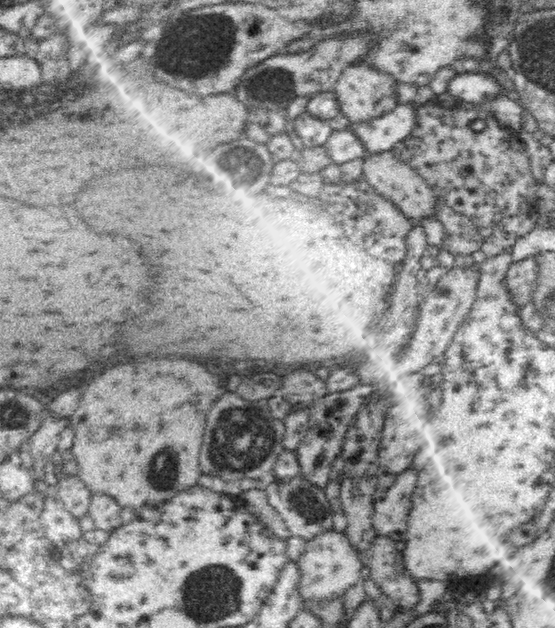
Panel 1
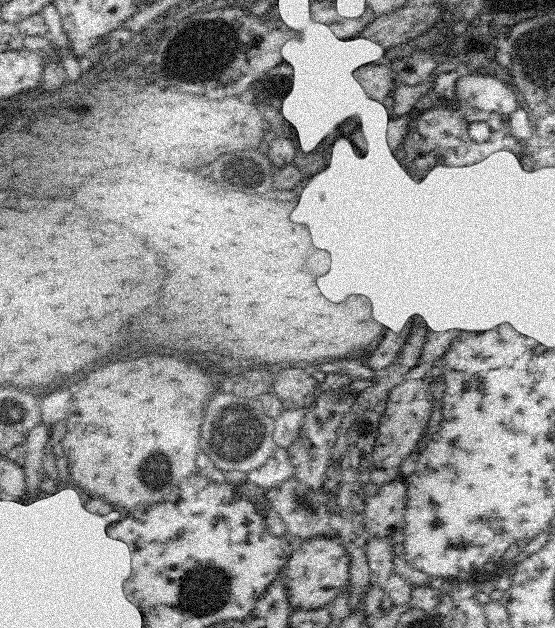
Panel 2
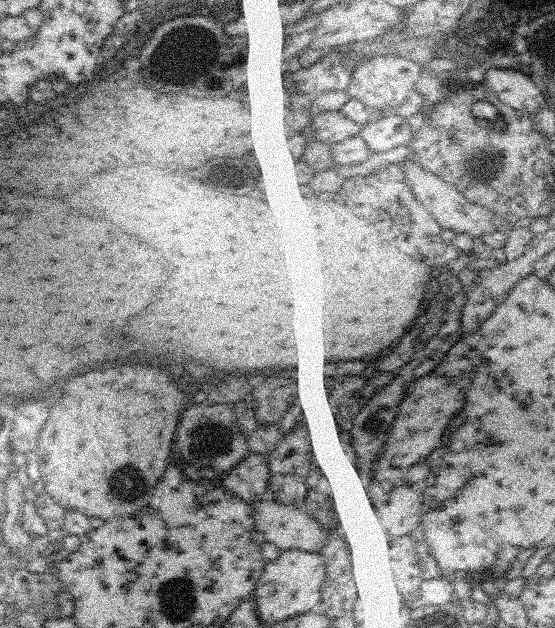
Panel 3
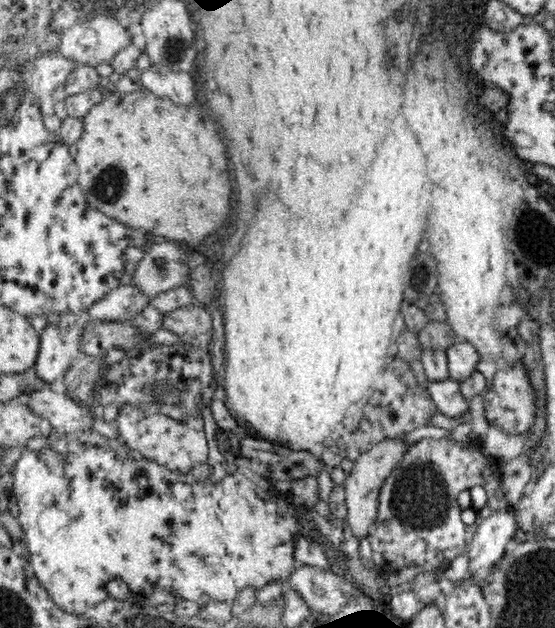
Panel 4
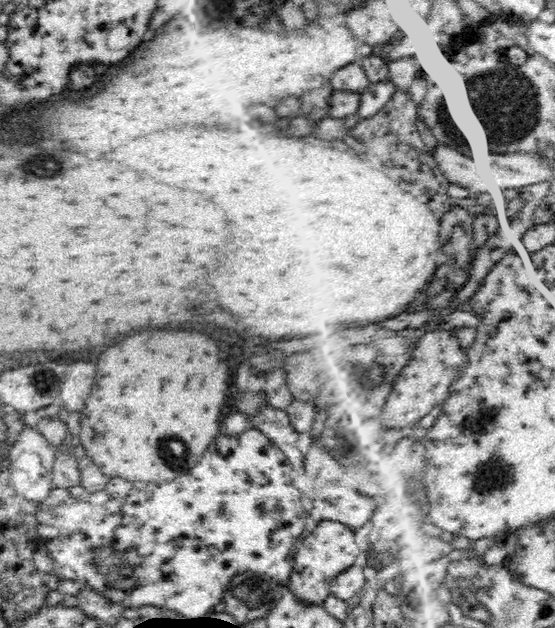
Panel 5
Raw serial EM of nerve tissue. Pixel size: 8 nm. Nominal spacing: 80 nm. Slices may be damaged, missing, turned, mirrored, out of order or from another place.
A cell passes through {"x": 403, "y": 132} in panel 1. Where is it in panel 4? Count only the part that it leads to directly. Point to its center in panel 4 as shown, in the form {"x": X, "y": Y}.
{"x": 445, "y": 395}

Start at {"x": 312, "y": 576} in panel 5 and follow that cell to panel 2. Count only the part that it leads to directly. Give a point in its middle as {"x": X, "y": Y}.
{"x": 318, "y": 573}

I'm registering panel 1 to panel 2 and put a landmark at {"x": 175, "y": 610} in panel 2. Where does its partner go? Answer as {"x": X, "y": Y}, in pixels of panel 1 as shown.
{"x": 180, "y": 616}

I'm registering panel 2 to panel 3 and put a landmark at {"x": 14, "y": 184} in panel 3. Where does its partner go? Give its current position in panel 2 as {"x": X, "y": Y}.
{"x": 22, "y": 182}

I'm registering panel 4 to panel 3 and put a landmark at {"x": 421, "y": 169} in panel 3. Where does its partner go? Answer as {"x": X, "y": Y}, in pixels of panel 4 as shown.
{"x": 416, "y": 439}

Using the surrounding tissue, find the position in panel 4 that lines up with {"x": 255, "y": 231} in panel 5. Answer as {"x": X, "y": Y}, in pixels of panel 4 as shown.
{"x": 321, "y": 262}

